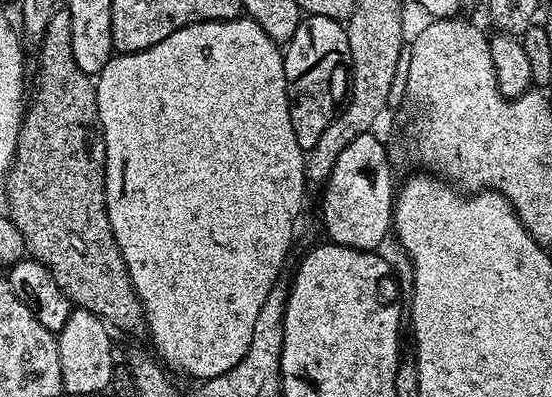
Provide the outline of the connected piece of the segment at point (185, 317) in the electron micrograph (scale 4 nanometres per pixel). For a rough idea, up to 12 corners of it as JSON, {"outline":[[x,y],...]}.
{"outline":[[181,26],[95,75],[161,363],[234,368],[304,206],[281,47]]}

